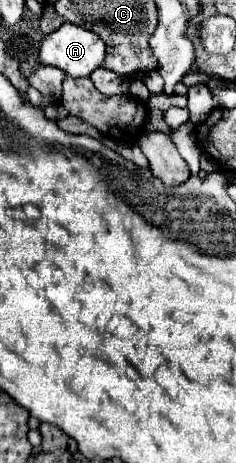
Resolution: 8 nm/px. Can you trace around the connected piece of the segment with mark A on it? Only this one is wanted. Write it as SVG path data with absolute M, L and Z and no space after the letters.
M73 23L61 25L41 41L39 65L59 67L69 77L89 77L105 59L105 43Z

